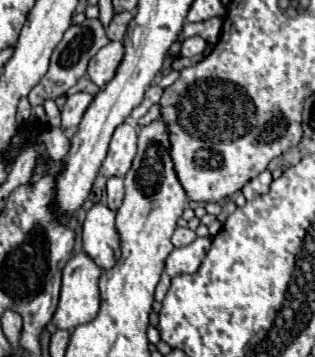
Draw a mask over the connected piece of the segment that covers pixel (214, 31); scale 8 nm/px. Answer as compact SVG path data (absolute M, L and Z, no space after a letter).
M216 17L216 19L208 19L208 21L200 21L200 23L186 23L182 27L182 33L178 35L178 39L174 41L174 45L170 47L170 57L178 57L180 55L180 47L184 43L186 37L194 37L194 35L200 35L204 37L210 45L214 45L220 37L220 29L222 29L222 21Z

